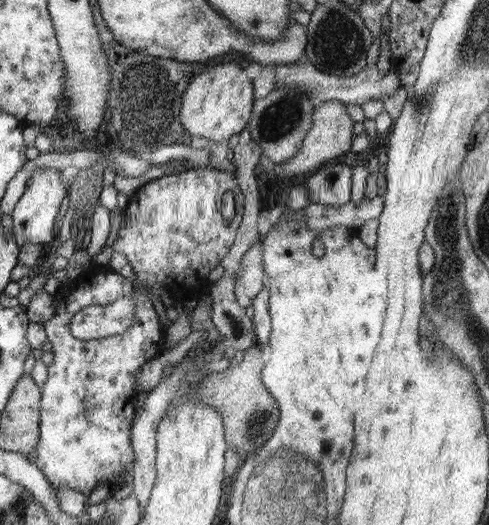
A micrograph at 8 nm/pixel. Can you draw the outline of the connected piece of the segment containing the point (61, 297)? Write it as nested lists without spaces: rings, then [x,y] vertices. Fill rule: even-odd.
[[[86,269],[81,273],[75,280],[75,285],[71,283],[63,284],[60,286],[59,290],[56,292],[56,302],[57,307],[55,310],[55,315],[49,321],[43,323],[43,327],[45,333],[47,334],[48,341],[52,343],[52,351],[51,353],[55,355],[54,362],[50,367],[47,367],[47,371],[49,373],[47,381],[43,383],[44,388],[44,398],[43,398],[43,406],[40,408],[41,411],[41,437],[39,446],[37,447],[37,461],[35,461],[36,466],[42,468],[42,471],[50,480],[52,486],[57,489],[76,489],[85,495],[88,495],[97,487],[98,485],[103,485],[107,483],[110,487],[116,486],[116,481],[118,480],[118,476],[120,475],[122,468],[128,463],[135,461],[135,449],[132,444],[132,428],[131,421],[129,419],[135,419],[135,411],[133,411],[133,405],[123,405],[123,403],[133,403],[135,399],[137,399],[137,393],[131,389],[133,387],[133,383],[135,383],[135,377],[137,377],[137,373],[141,371],[141,367],[147,363],[147,361],[151,361],[157,353],[159,353],[159,349],[161,347],[165,347],[165,339],[163,339],[163,331],[161,331],[161,325],[159,325],[159,317],[157,317],[157,313],[155,313],[155,309],[153,309],[153,303],[147,299],[147,297],[143,297],[144,293],[136,293],[134,291],[134,295],[129,295],[131,293],[131,283],[125,279],[125,277],[121,277],[119,273],[105,273],[105,271],[99,271],[99,273],[93,273],[93,269]],[[121,298],[131,298],[136,301],[136,321],[133,322],[133,325],[129,330],[124,331],[121,335],[111,336],[110,338],[103,340],[79,340],[77,337],[71,335],[69,325],[71,318],[78,312],[83,310],[86,307],[94,306],[96,308],[104,305],[109,305],[109,303],[113,303],[115,300]]]

